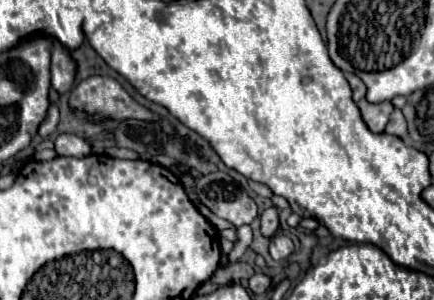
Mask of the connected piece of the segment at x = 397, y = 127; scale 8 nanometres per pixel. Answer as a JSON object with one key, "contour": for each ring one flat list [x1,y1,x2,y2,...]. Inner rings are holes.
{"contour":[[399,109,393,111,393,115,391,115,385,131,387,131,389,135,397,135,397,137,401,137,403,141,407,141,407,137,409,137,409,135,407,135,407,123,405,123,405,117,403,117,403,113,401,113]]}

